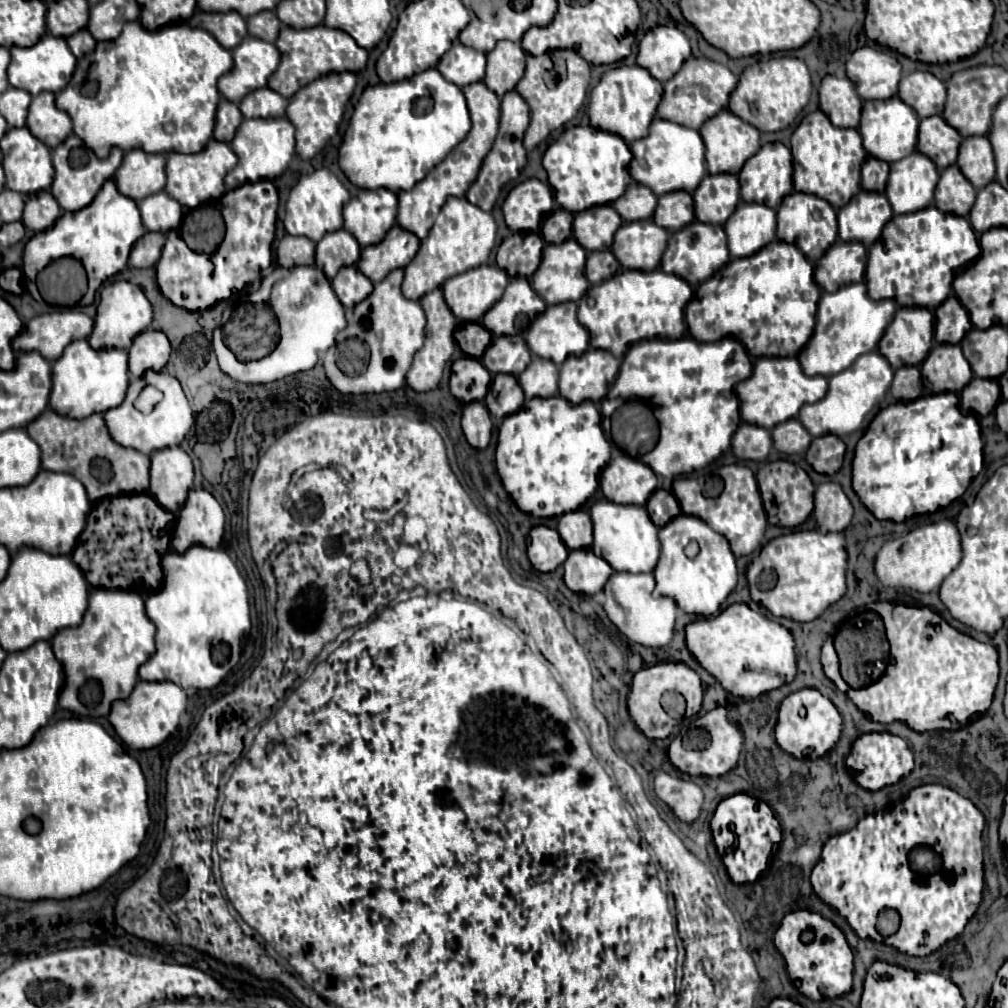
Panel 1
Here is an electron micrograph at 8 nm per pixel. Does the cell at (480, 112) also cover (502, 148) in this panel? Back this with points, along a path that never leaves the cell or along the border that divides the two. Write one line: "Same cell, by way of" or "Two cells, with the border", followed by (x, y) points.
Two cells, with the border (466, 196), (467, 189), (477, 178), (481, 165), (495, 142), (501, 116), (500, 98)

